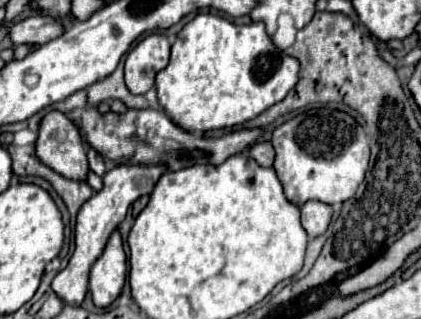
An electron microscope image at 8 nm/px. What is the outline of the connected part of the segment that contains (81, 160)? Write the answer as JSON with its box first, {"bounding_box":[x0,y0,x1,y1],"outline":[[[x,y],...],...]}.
{"bounding_box":[36,111,88,181],"outline":[[[50,111],[42,117],[40,127],[38,127],[38,139],[36,139],[36,157],[66,179],[86,181],[86,175],[88,175],[86,143],[82,139],[78,127],[60,111]]]}

